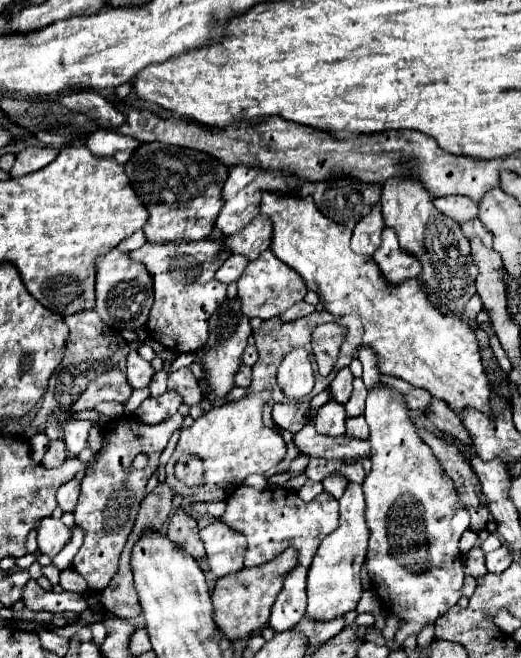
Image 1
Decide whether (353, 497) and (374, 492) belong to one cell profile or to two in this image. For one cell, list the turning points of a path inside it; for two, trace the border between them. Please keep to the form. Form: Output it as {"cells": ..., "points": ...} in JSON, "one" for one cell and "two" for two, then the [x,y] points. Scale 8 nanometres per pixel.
{"cells":"two","points":[[362,485],[366,501],[365,519],[370,529],[370,537],[368,540],[368,549],[365,557],[365,562]]}

